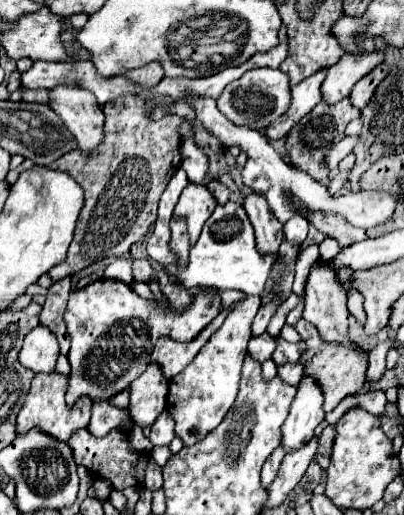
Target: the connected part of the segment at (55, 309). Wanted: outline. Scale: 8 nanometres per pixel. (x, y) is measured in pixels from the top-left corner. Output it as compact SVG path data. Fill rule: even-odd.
M63 278L59 282L55 282L49 288L47 300L43 304L43 310L39 314L39 324L47 326L59 342L59 352L67 354L69 350L69 334L65 330L65 322L63 322L63 312L65 312L65 304L67 304L67 296L71 292L71 278Z

